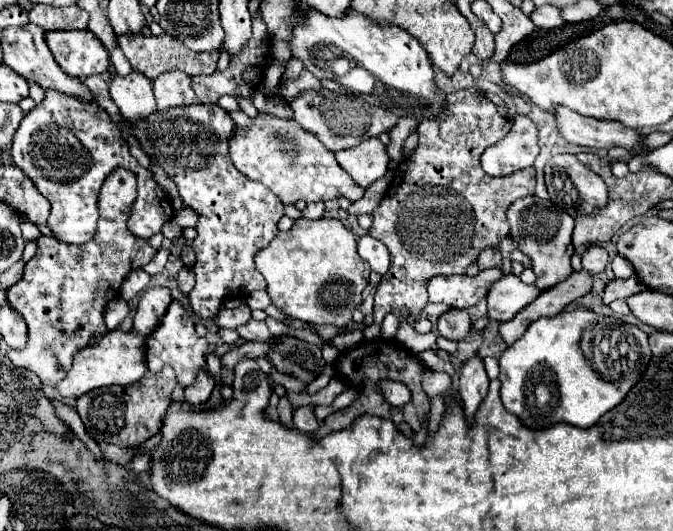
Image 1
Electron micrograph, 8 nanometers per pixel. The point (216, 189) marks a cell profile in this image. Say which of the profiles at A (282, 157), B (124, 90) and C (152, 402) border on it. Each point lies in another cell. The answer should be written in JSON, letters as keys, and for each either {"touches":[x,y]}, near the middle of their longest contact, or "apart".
{"A":{"touches":[245,175]},"B":{"touches":[144,117]},"C":"apart"}

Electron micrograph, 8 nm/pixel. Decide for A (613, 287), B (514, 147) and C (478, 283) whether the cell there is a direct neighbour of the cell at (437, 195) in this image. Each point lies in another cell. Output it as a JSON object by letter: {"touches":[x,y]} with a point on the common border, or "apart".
{"A":"apart","B":{"touches":[492,145]},"C":{"touches":[445,274]}}

